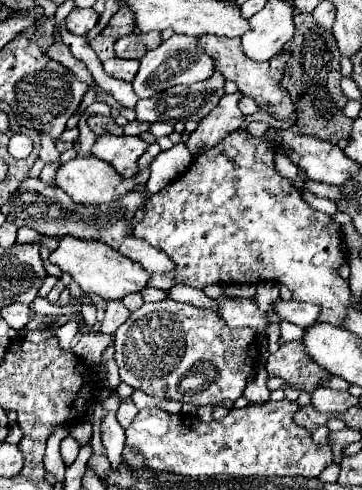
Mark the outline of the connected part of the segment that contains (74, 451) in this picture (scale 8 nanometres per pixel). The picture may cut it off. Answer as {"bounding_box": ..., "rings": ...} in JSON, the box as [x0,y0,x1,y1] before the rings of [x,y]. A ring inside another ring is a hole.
{"bounding_box":[61,436,79,464],"rings":[[[67,436],[63,442],[61,442],[61,456],[63,456],[63,462],[65,464],[73,464],[75,458],[79,454],[79,444],[73,436]]]}

